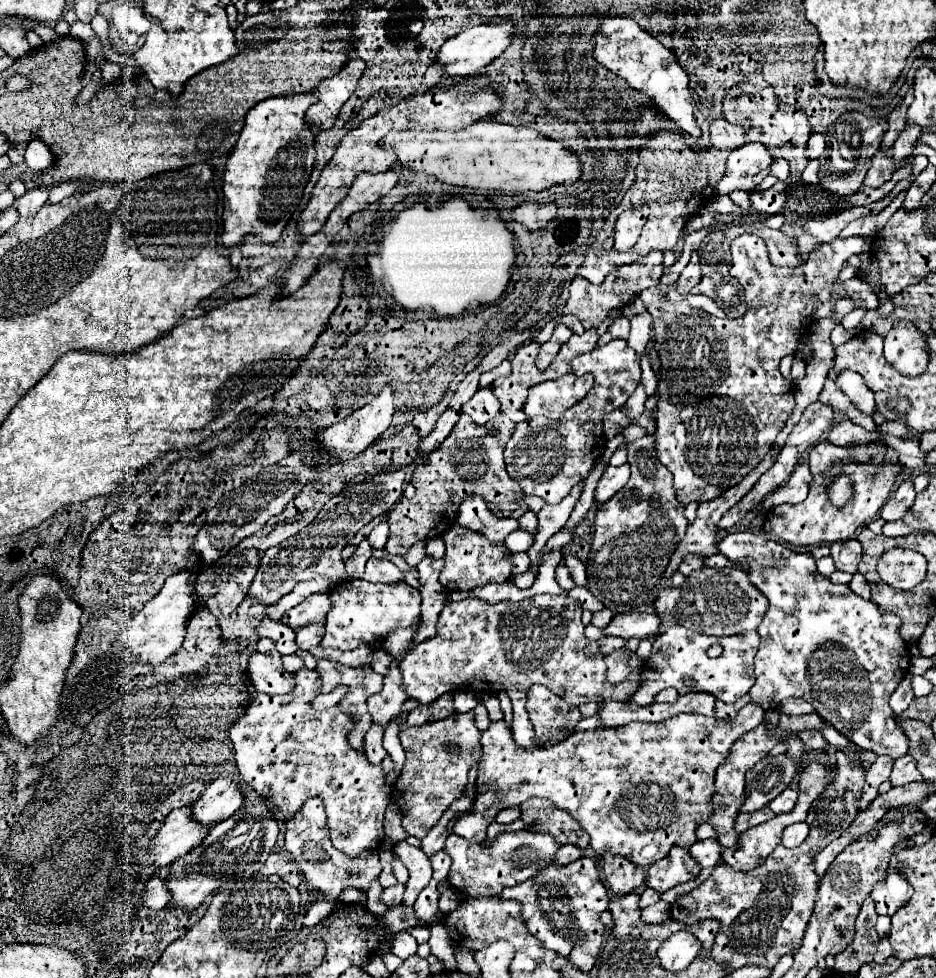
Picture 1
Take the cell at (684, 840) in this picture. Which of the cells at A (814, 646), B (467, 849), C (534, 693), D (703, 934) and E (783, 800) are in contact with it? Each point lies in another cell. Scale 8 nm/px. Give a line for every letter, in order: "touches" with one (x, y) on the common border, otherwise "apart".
A: touches (758, 704)
B: touches (467, 838)
C: touches (556, 742)
D: apart
E: apart

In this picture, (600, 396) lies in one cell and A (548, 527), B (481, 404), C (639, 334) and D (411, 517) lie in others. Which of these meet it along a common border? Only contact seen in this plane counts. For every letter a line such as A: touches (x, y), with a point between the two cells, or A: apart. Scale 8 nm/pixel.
A: touches (565, 495)
B: apart
C: touches (632, 349)
D: touches (504, 460)

